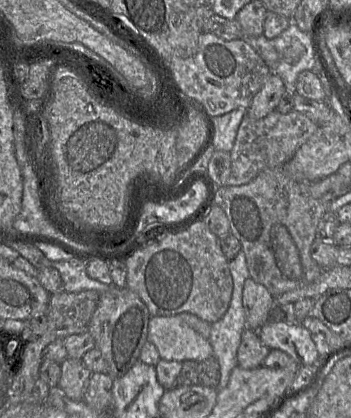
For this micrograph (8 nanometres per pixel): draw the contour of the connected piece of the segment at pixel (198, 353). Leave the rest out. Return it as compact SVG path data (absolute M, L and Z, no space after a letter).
M178 315L151 317L147 341L155 345L160 359L202 362L213 356L208 339L188 326Z

